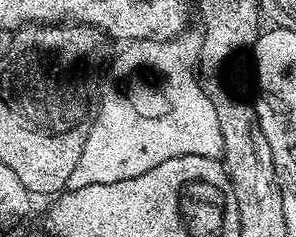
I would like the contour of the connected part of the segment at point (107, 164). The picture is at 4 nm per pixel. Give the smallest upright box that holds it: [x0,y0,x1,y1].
[68,29,225,191]

